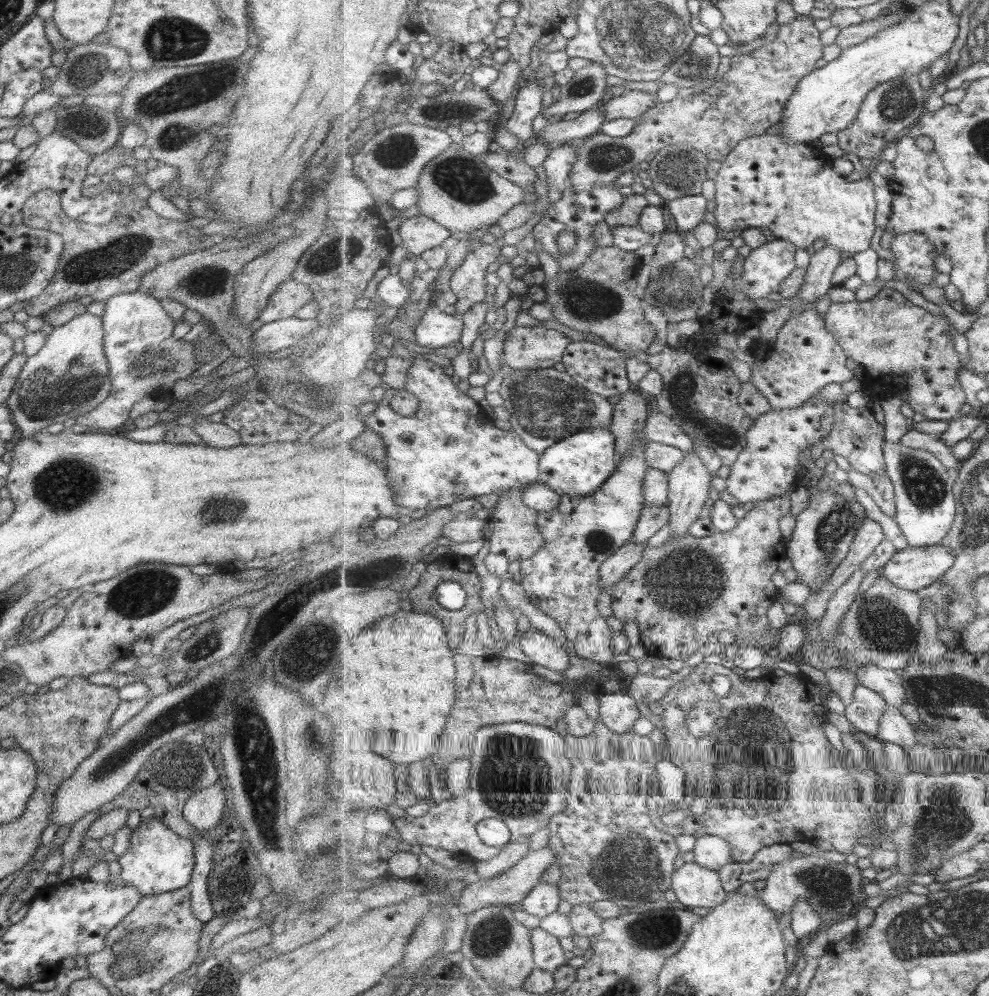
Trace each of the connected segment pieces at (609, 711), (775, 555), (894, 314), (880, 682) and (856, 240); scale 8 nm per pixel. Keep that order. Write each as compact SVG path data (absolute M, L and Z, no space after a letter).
M625 685L620 691L616 691L612 694L601 693L599 695L601 722L611 730L611 732L619 733L620 735L630 733L632 727L637 720L642 719L641 712L639 712L639 706L637 706L637 700L631 698L624 689Z
M786 494L755 504L753 510L746 513L730 531L716 531L701 538L688 534L685 538L668 538L659 547L647 546L641 562L612 588L613 615L622 623L637 622L641 626L641 645L645 647L646 654L659 658L687 662L699 648L714 640L721 630L733 632L740 645L759 646L771 651L776 630L769 625L767 610L779 595L774 583L779 562L788 557L788 545L781 534L781 518L787 516L791 508L791 494Z
M883 288L868 301L831 303L825 317L829 333L848 358L864 369L863 380L871 391L868 398L881 400L881 393L894 393L927 419L960 417L959 409L967 404L967 394L959 382L963 356L955 348L952 326L945 315L924 310L898 291Z
M876 664L863 665L861 671L856 672L858 685L865 686L877 692L883 699L887 700L890 706L897 706L909 703L907 700L907 689L902 676L894 671L889 671Z
M767 135L752 136L742 140L732 151L729 156L724 160L722 166L718 171L718 175L715 179L716 187L716 216L717 227L727 232L738 232L742 234L749 228L765 228L769 229L773 235L780 239L795 245L797 249L809 248L813 245L813 242L817 239L822 239L829 246L841 250L845 256L855 256L859 252L865 252L865 250L871 249L871 238L875 234L876 213L878 212L878 202L876 200L877 186L869 176L862 176L858 181L847 181L844 176L841 176L837 169L834 168L834 159L825 155L822 151L814 149L807 144L790 144L790 141L783 140L782 136Z

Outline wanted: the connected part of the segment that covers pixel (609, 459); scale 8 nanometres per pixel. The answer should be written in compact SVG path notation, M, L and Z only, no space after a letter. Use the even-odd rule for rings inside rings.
M593 427L586 428L573 436L567 437L565 440L556 442L550 446L543 456L540 458L540 477L538 483L546 484L557 494L563 496L591 496L599 491L603 483L607 482L617 471L617 437L612 427Z

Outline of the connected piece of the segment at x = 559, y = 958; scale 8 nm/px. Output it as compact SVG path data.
M538 926L532 931L532 943L538 969L553 974L561 966L567 964L566 950L561 948L558 936L552 935Z

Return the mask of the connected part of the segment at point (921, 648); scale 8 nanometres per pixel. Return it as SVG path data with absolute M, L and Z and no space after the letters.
M929 597L924 598L922 602L922 616L918 636L918 653L922 656L924 663L940 661L943 654L950 649L939 638L935 607Z

